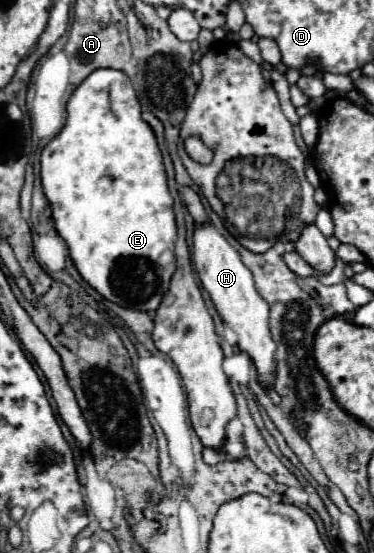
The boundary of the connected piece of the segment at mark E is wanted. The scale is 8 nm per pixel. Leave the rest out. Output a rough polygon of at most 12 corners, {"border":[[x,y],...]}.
{"border":[[95,70],[41,152],[83,280],[157,310],[177,226],[125,74]]}

